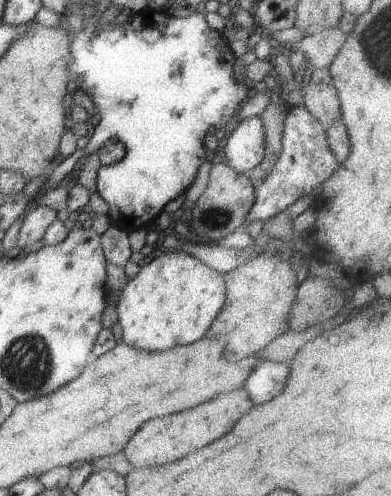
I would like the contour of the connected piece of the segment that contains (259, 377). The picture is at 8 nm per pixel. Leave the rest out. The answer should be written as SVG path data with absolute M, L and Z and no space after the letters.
M264 360L247 377L243 388L254 403L264 403L282 391L286 377L288 377L288 367L284 363L272 363L270 360Z

